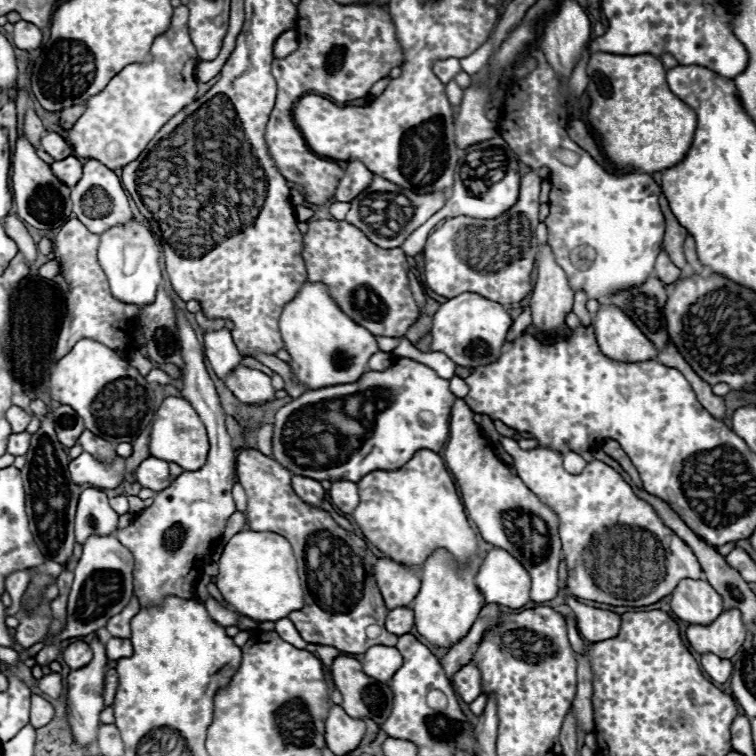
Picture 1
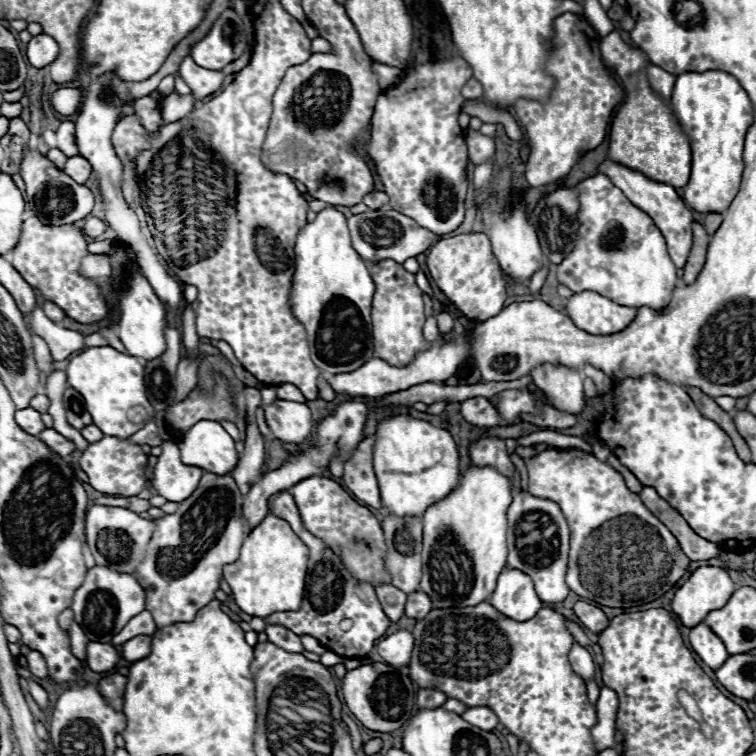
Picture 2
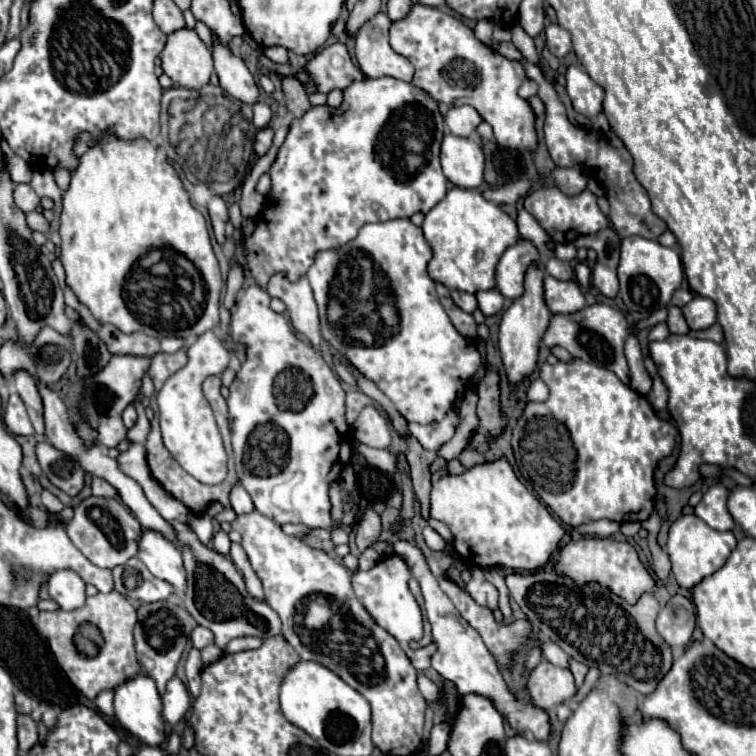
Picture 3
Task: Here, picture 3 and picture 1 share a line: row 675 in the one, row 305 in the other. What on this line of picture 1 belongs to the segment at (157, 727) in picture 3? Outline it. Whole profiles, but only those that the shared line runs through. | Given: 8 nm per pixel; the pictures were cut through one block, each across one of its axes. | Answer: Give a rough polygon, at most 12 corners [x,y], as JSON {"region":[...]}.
{"region":[[138,220],[100,234],[112,294],[146,306],[162,282],[154,234]]}

